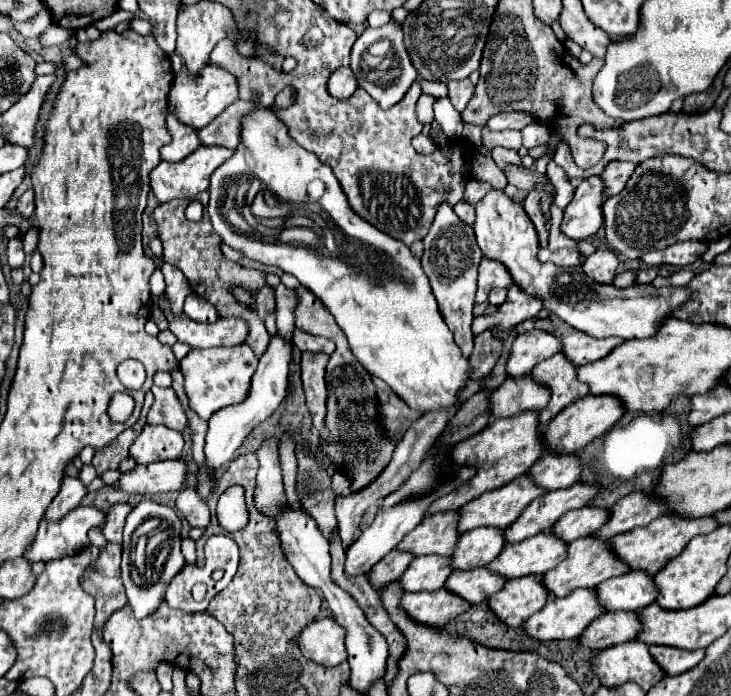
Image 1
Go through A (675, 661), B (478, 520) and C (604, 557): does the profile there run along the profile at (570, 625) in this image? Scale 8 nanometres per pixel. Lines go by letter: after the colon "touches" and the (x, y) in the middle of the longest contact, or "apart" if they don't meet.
A: apart
B: apart
C: touches (573, 590)

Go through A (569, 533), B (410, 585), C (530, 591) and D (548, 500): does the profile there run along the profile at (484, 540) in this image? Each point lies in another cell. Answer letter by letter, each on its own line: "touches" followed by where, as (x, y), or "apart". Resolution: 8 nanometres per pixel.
A: apart
B: touches (451, 562)
C: apart
D: touches (504, 536)

